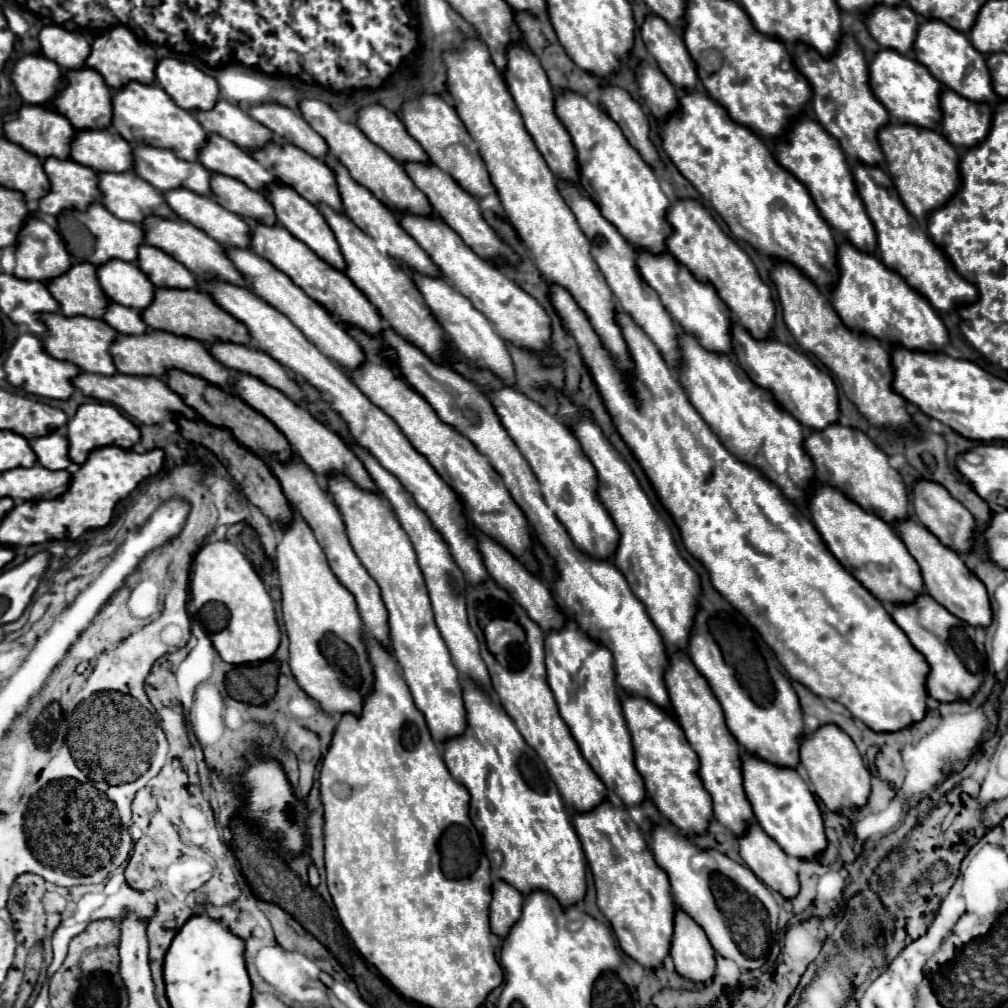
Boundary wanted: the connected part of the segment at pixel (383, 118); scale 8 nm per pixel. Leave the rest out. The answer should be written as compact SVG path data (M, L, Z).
M369 105L369 107L363 107L359 111L359 121L357 121L359 129L375 143L379 145L381 149L385 149L395 161L399 161L401 165L413 161L413 163L429 163L429 155L421 149L421 145L417 141L413 141L413 137L409 137L403 121L399 119L397 113L391 113L387 111L383 105Z

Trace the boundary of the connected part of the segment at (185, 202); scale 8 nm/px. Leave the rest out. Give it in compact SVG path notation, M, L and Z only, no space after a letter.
M173 189L165 193L165 199L169 203L169 207L187 223L195 225L197 229L205 231L209 237L213 237L215 241L219 241L223 247L225 245L237 245L239 249L249 249L251 247L251 225L249 221L245 221L243 217L227 211L225 207L221 207L217 201L213 201L211 197L205 195L197 195L191 193L187 189Z

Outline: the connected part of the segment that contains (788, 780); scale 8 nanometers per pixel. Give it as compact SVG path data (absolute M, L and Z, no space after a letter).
M743 755L743 783L747 799L753 805L753 813L761 829L777 841L777 845L791 857L805 859L817 857L825 851L827 839L823 831L823 819L815 795L795 769L775 767L755 755Z

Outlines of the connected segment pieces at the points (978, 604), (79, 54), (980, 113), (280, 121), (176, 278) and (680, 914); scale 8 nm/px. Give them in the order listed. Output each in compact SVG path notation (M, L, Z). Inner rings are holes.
M913 519L895 523L895 529L897 529L899 537L903 539L905 547L909 549L909 553L915 557L915 561L921 567L923 581L925 581L925 591L939 605L949 609L955 617L963 619L965 623L969 623L973 627L989 627L991 619L993 619L993 611L991 611L991 601L989 601L987 589L985 589L983 581L977 579L967 569L961 555L957 555L949 547L941 545L941 541L933 533L929 533L929 529L925 529L925 525L921 525L921 523L913 521Z
M49 25L41 29L39 41L43 55L55 61L63 71L85 67L85 57L89 57L89 39L85 35Z
M945 91L941 97L943 123L941 133L957 147L971 149L979 145L987 133L993 119L993 109L987 103L975 103L959 93Z
M263 103L249 109L251 117L269 127L275 135L283 137L291 145L297 145L299 149L305 149L309 155L317 159L325 159L329 153L329 147L325 139L311 129L311 125L297 115L295 111L277 105L277 103Z
M141 245L139 249L139 263L141 271L151 279L155 287L167 287L167 289L193 289L197 287L197 277L185 269L177 259L167 255L165 251Z
M681 909L675 915L675 935L671 945L671 957L681 977L711 985L715 973L715 951L705 931Z

